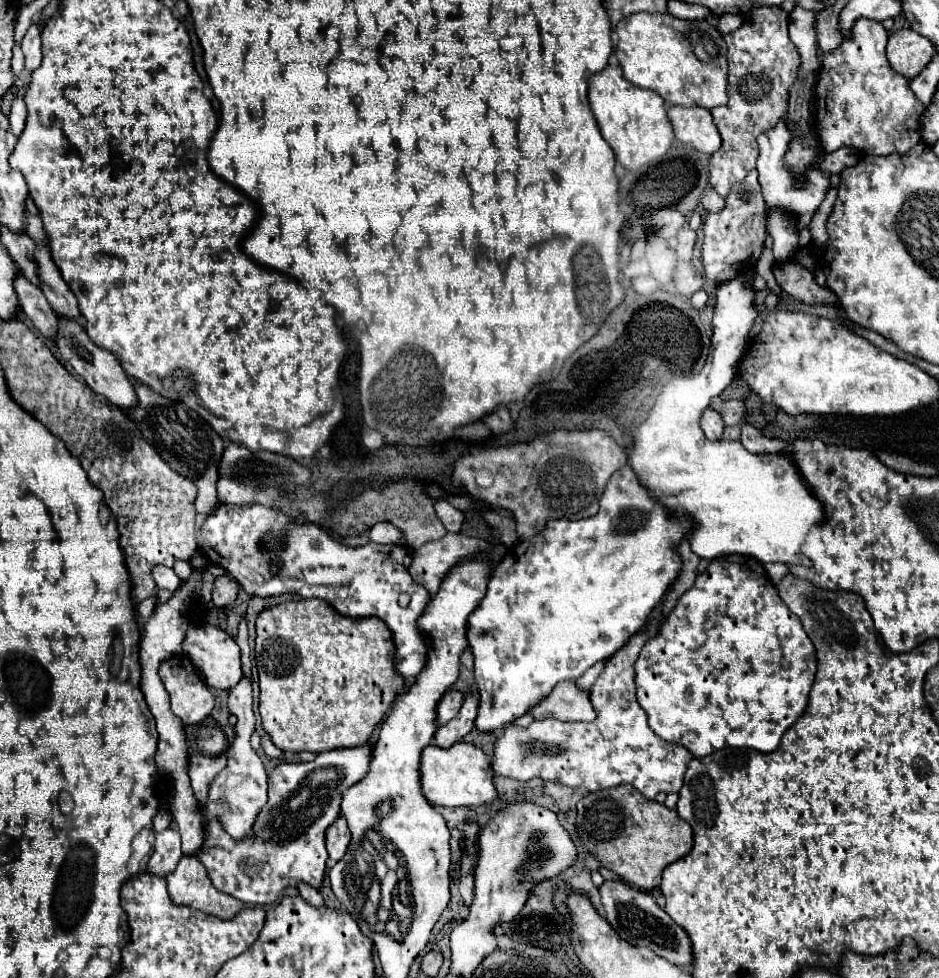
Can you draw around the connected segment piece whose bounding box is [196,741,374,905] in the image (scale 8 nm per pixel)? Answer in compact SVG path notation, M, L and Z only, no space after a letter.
M374 743L350 749L318 753L310 763L280 763L268 773L268 803L256 819L256 839L236 843L212 821L206 825L202 851L196 855L206 867L212 885L246 903L276 903L282 889L300 881L320 887L324 881L328 851L324 833L340 817L340 797L368 773Z

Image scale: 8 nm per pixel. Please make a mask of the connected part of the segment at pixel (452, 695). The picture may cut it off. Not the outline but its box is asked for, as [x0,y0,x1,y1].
[438,689,464,725]

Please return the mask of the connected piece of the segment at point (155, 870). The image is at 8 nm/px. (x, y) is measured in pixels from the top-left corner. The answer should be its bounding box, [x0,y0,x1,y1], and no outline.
[148,829,182,877]

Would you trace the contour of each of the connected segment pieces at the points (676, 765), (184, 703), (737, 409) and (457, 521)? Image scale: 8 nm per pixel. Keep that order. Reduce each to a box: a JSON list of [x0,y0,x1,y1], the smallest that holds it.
[[492,619,694,801],[160,656,214,725],[710,397,746,425],[434,501,464,533]]

